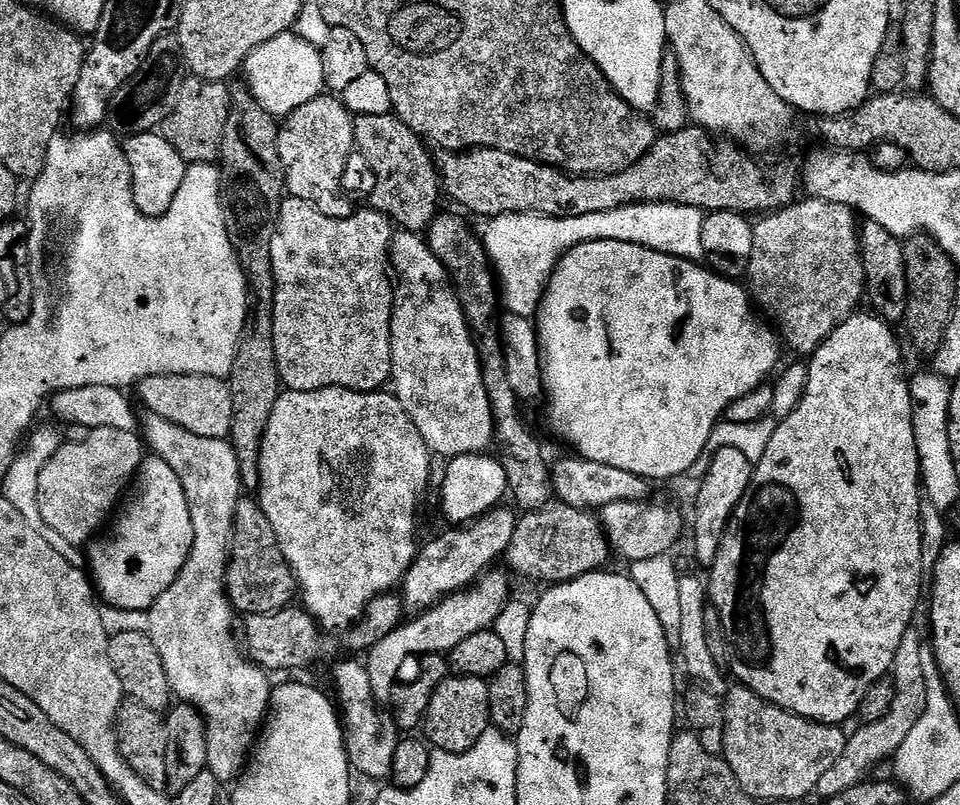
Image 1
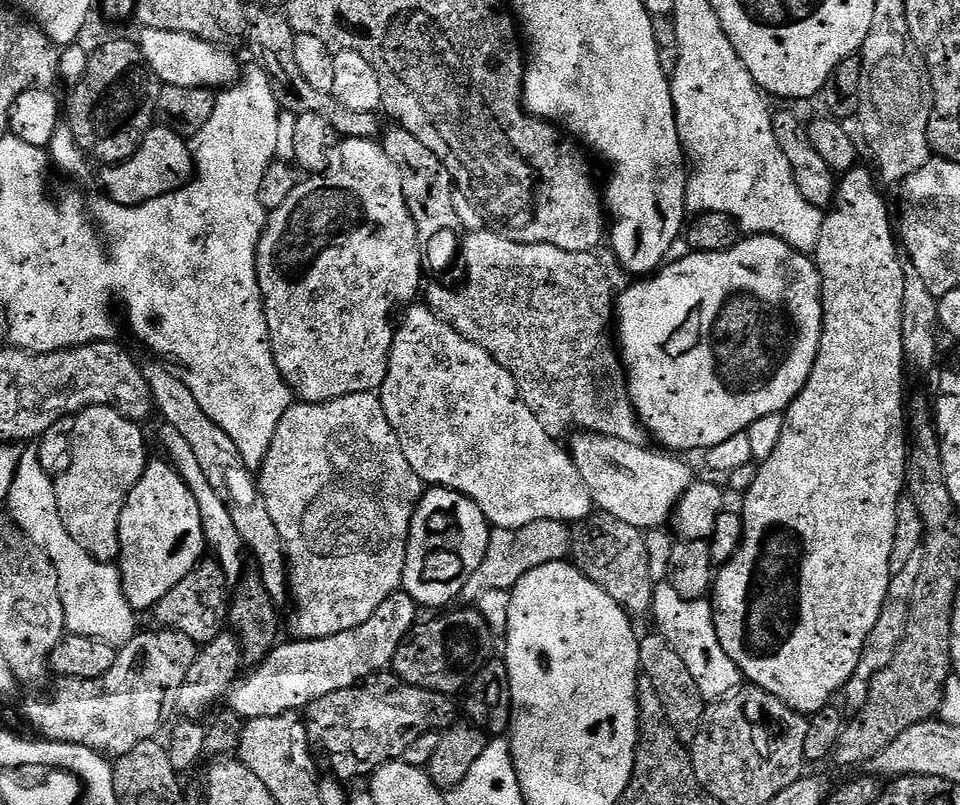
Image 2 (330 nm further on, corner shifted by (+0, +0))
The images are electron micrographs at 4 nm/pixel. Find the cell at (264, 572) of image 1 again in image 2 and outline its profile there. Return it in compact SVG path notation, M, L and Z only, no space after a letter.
M201 559L196 569L186 574L186 578L182 578L182 582L178 582L178 586L174 586L174 590L170 590L170 594L166 594L166 598L156 604L154 615L160 623L157 625L161 629L184 634L198 646L218 638L226 631L229 623L230 592L229 589L224 589L224 583L226 577L215 559Z

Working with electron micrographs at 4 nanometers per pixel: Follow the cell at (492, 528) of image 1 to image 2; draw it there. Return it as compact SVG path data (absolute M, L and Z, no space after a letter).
M397 590L393 596L386 598L386 602L382 602L382 606L378 606L378 610L374 610L374 614L370 614L370 618L366 618L366 622L362 622L362 626L354 630L321 640L296 638L293 644L277 643L263 663L249 671L252 673L248 677L245 675L233 684L226 704L241 716L241 721L247 722L280 716L283 712L300 712L326 694L352 688L391 665L398 646L402 646L408 631L418 623L416 612L418 605L407 592Z

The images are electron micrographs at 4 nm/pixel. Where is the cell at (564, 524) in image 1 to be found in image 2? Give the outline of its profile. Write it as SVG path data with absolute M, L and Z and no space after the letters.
M603 514L593 515L590 522L577 527L572 533L571 563L582 575L590 578L594 586L606 590L614 602L618 602L625 612L636 618L647 617L651 613L654 598L650 557L644 539L645 533L641 529L626 526L626 522L618 522L618 518Z

